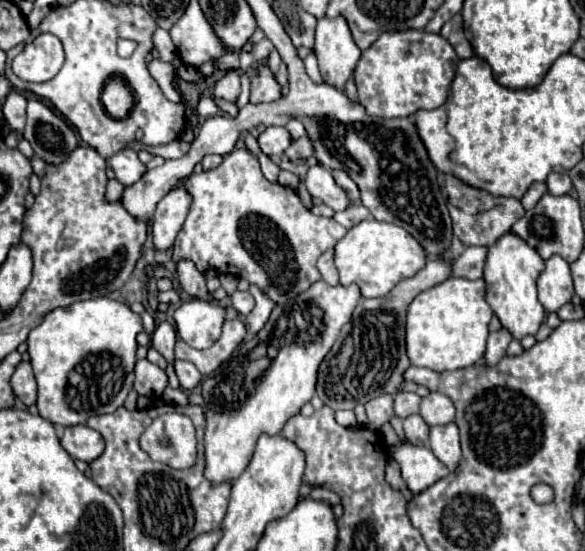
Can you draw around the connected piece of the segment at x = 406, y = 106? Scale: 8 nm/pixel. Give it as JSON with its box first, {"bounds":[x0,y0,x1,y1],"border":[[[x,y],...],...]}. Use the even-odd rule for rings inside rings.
{"bounds":[354,30,458,118],"border":[[[426,30],[382,32],[378,40],[362,52],[354,68],[358,102],[368,114],[382,118],[412,116],[422,108],[440,108],[448,98],[458,62],[454,48],[440,34]]]}

